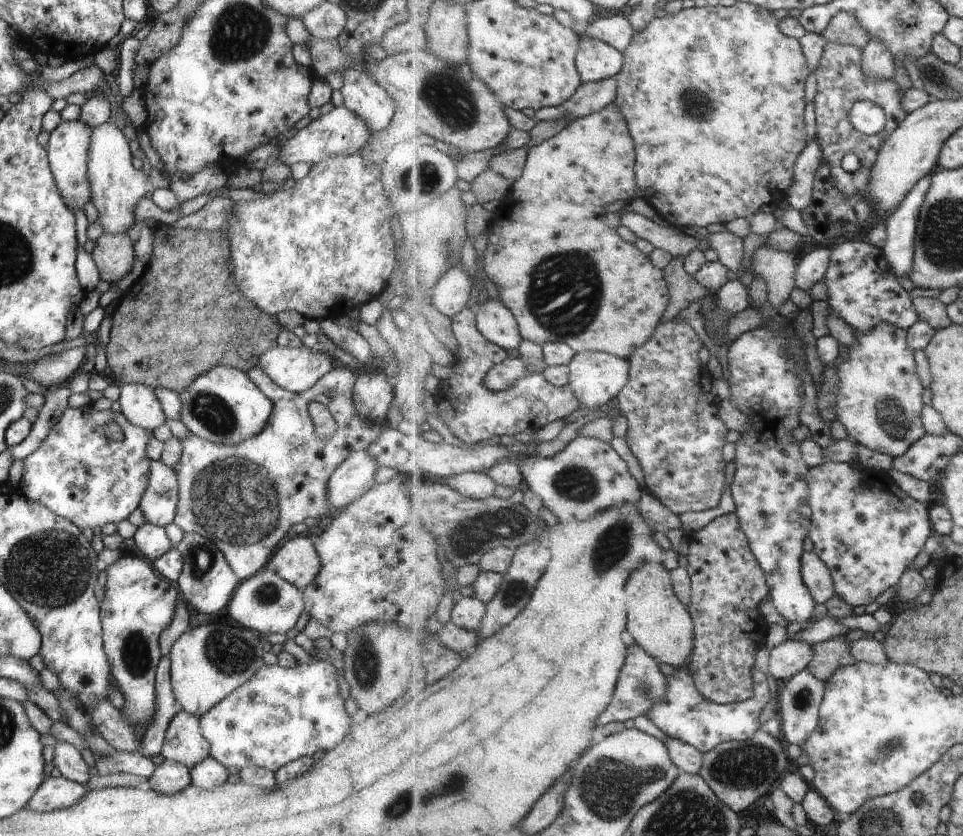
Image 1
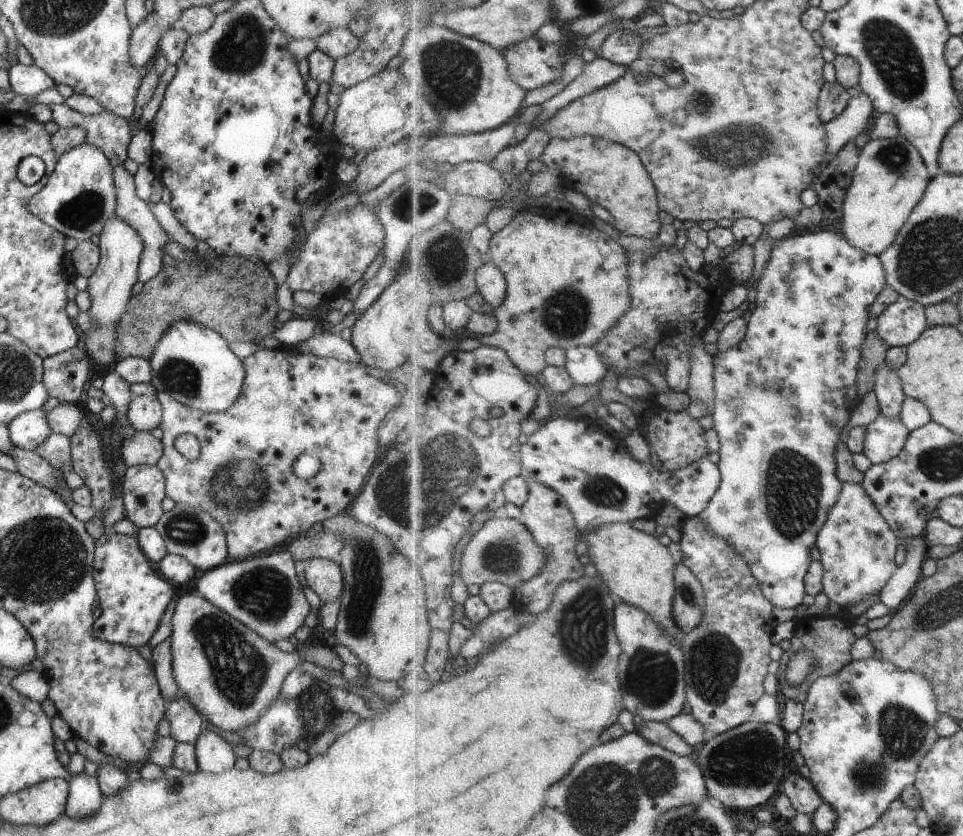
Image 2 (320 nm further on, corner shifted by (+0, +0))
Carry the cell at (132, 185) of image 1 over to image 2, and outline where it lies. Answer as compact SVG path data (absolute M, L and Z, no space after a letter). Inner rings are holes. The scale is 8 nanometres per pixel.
M113 216L98 234L99 258L95 270L87 277L86 293L90 296L90 305L86 313L91 317L96 327L88 333L83 333L80 345L87 356L97 366L109 366L114 360L116 324L121 315L128 309L131 287L137 282L139 254L143 250L143 242L139 234L126 222Z

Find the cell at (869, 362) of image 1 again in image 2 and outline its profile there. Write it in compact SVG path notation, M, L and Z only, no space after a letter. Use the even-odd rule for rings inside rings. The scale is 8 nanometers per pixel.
M879 414L868 426L863 454L873 465L889 462L901 454L909 436L910 430L902 420Z

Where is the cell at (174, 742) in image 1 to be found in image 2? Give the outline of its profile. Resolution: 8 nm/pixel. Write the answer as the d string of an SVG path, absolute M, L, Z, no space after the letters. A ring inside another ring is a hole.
M184 697L171 701L169 707L164 709L164 718L171 727L169 737L179 743L193 743L203 730L205 722L197 709Z

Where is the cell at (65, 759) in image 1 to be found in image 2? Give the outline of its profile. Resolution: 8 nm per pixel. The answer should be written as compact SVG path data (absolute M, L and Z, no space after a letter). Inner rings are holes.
M81 771L67 782L68 795L64 815L70 819L92 817L100 809L102 801L102 792L96 779Z

